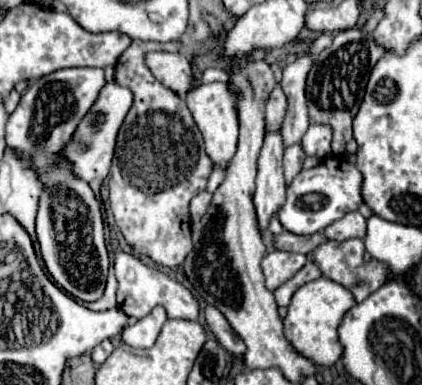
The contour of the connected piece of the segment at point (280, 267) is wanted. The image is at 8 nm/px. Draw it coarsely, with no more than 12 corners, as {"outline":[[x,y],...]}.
{"outline":[[287,251],[263,257],[265,287],[289,281],[307,257]]}

